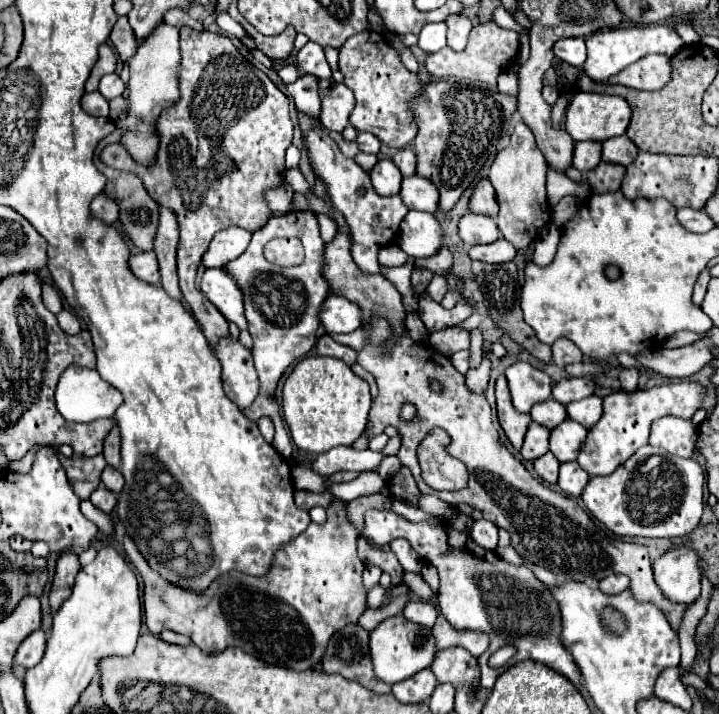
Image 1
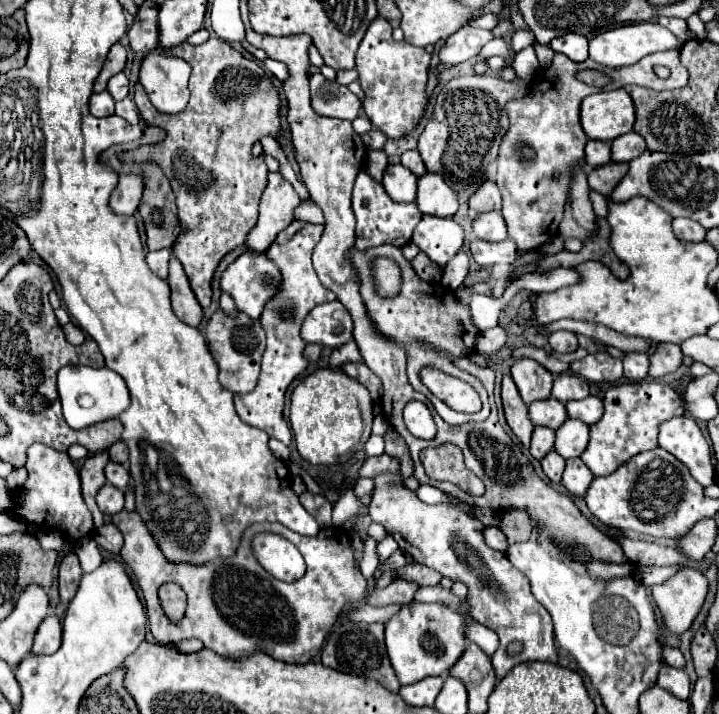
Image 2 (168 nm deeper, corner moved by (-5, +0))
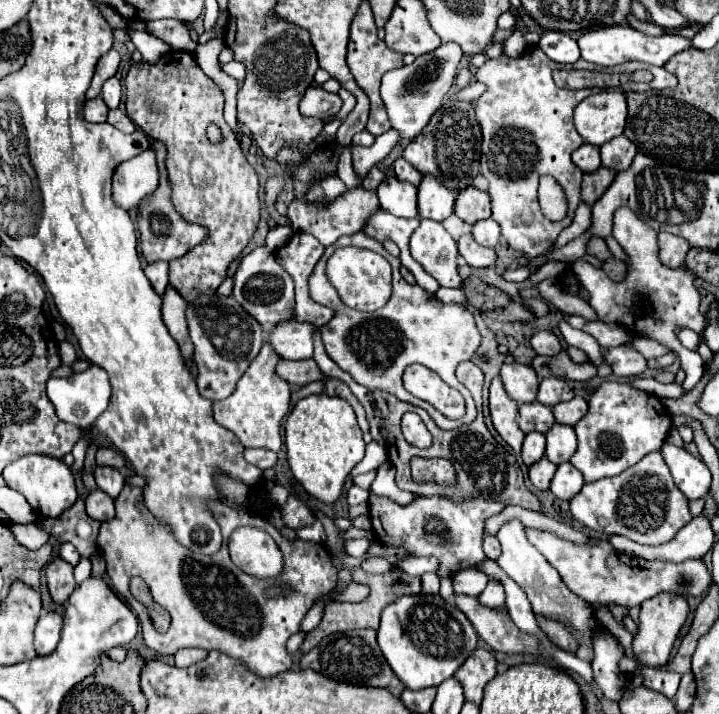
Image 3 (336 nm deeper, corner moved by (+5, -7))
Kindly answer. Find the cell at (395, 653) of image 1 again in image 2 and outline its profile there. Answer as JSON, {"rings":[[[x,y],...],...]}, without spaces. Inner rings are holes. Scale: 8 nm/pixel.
{"rings":[[[409,603],[385,623],[385,645],[391,667],[401,685],[421,681],[429,675],[445,675],[465,649],[465,615],[441,603]]]}

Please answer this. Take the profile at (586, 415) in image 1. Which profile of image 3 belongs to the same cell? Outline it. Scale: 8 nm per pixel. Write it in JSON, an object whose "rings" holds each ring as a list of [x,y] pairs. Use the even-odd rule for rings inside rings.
{"rings":[[[575,396],[573,400],[569,402],[561,402],[561,404],[555,404],[553,408],[553,414],[555,414],[555,420],[559,424],[569,424],[569,426],[575,426],[587,412],[587,402],[579,396]]]}

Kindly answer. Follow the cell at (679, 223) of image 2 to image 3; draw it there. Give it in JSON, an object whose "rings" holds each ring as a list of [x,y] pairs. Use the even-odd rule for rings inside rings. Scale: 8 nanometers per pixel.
{"rings":[[[661,232],[659,238],[659,260],[669,266],[669,268],[679,268],[685,262],[689,244],[685,240],[681,240],[679,236],[671,236],[667,232]]]}

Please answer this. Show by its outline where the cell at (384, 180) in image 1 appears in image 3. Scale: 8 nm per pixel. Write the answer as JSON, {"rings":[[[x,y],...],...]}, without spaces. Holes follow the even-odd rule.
{"rings":[[[389,176],[377,190],[381,208],[385,212],[391,212],[393,216],[403,218],[415,218],[419,214],[417,210],[417,188],[409,182],[403,182],[395,176]]]}

